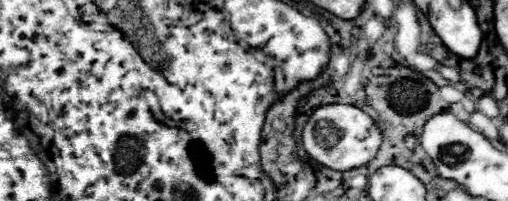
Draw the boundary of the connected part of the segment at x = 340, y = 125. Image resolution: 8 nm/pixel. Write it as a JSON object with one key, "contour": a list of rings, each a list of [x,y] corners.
{"contour":[[[336,103],[318,107],[302,131],[302,145],[306,153],[314,161],[336,171],[350,171],[354,167],[366,165],[376,157],[380,143],[382,143],[382,133],[376,127],[376,123],[370,119],[370,115],[366,115],[362,109],[354,105]]]}

